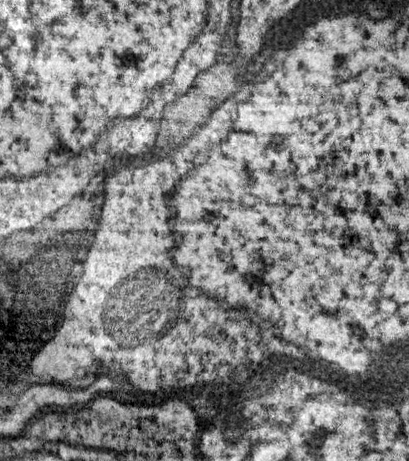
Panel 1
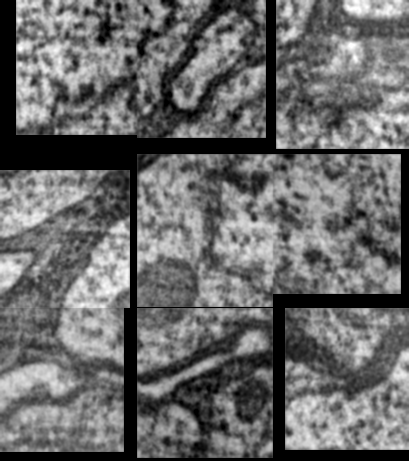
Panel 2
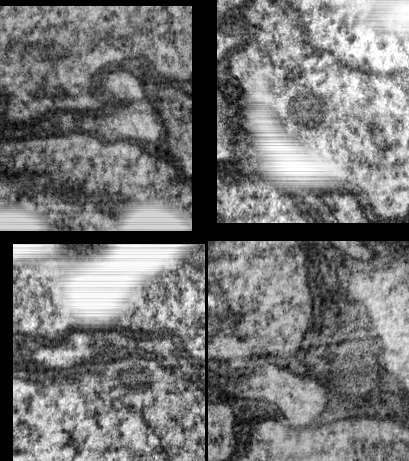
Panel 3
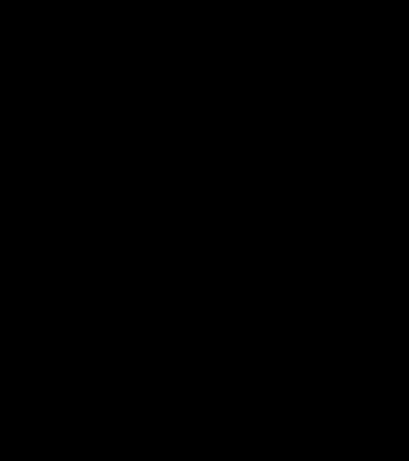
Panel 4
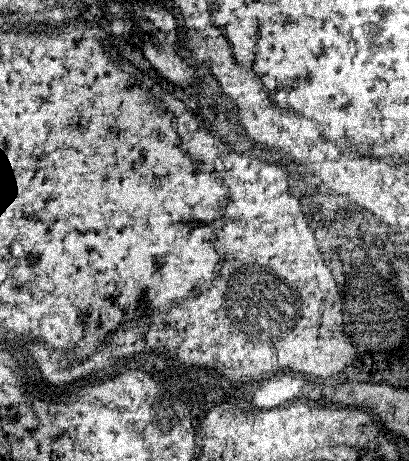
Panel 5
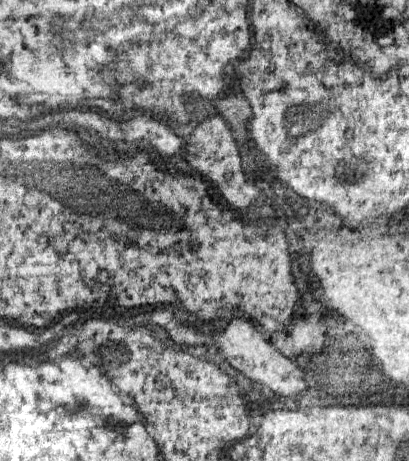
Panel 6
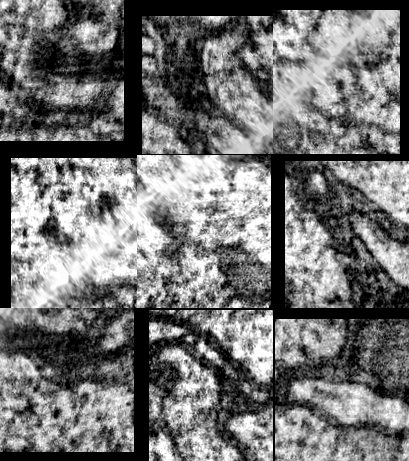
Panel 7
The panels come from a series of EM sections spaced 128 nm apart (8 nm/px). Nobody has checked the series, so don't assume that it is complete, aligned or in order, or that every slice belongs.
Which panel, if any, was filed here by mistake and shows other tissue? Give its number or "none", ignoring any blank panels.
none

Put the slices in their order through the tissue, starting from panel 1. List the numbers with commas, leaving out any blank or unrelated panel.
1, 5, 2, 7, 3, 6

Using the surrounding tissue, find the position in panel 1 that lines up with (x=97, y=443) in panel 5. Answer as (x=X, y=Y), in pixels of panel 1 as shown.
(x=307, y=435)

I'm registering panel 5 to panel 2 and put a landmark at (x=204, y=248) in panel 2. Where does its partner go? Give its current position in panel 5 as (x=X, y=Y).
(x=209, y=249)

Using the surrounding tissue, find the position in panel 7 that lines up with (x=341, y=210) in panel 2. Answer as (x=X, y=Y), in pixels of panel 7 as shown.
(x=63, y=232)

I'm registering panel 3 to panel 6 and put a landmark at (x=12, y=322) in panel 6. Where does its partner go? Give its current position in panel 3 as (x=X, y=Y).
(x=27, y=335)

